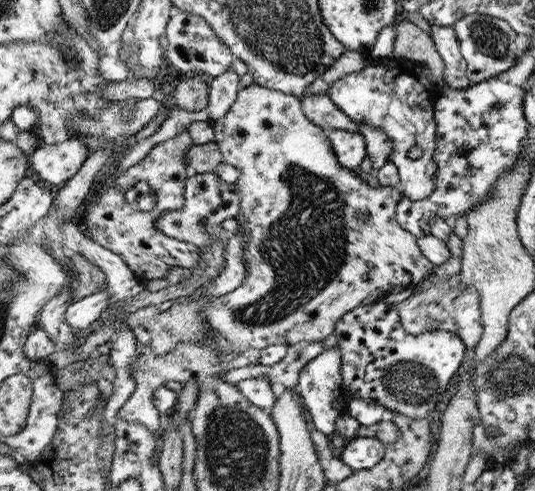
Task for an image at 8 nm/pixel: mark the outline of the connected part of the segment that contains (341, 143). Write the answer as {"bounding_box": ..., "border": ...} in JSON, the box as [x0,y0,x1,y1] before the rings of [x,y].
{"bounding_box":[327,129,366,170],"border":[[[342,129],[329,130],[327,134],[341,165],[352,170],[359,170],[366,157],[366,141],[363,135]]]}

